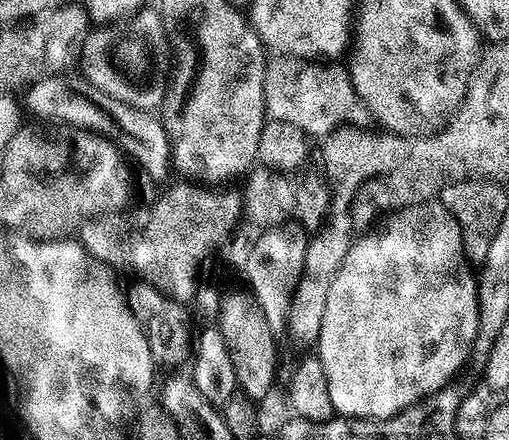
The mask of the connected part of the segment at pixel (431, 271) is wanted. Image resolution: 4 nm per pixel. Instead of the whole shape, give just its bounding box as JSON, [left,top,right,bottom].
[314,201,478,419]

